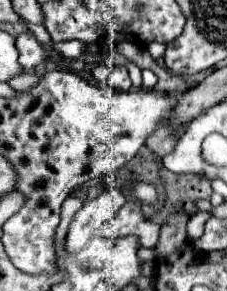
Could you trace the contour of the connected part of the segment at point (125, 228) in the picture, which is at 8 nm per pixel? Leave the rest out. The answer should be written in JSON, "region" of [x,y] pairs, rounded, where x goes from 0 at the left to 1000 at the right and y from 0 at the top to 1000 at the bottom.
{"region":[[[564,691],[537,718],[458,766],[449,814],[537,814],[537,808],[608,808],[634,849],[687,849],[705,814],[705,766],[643,753],[608,691]]]}

